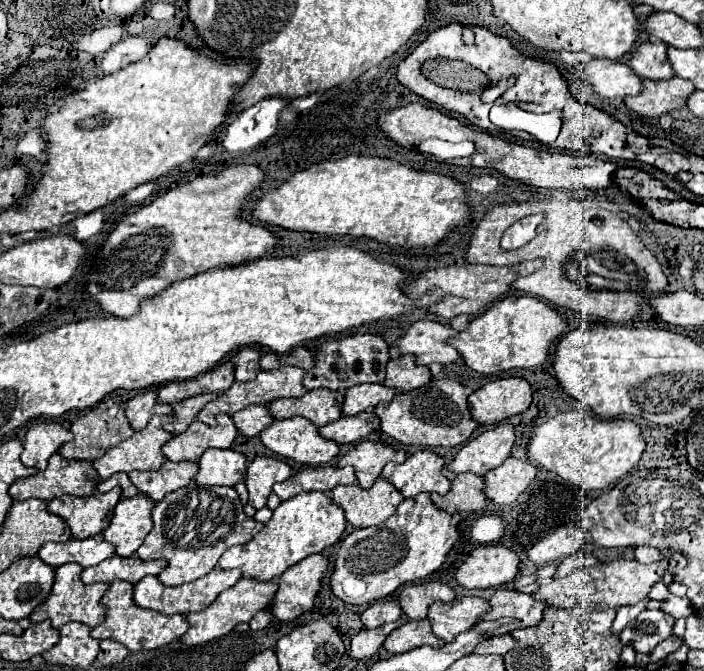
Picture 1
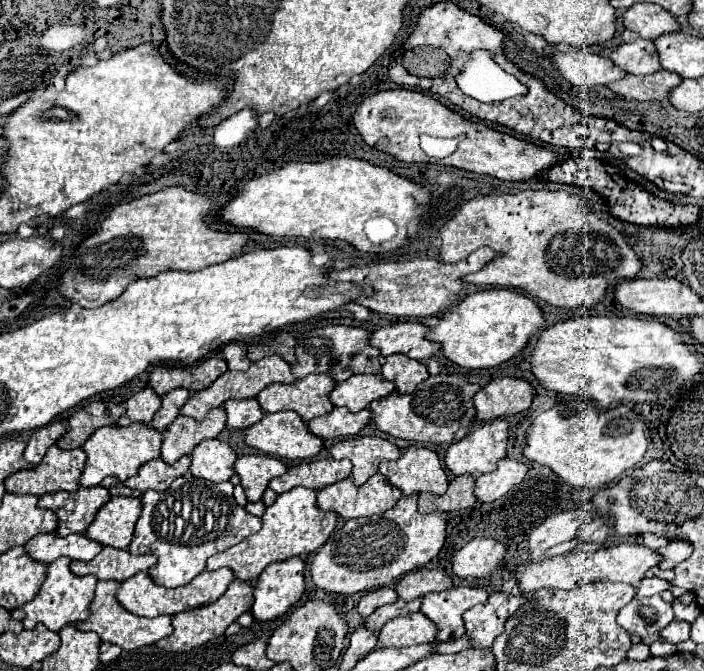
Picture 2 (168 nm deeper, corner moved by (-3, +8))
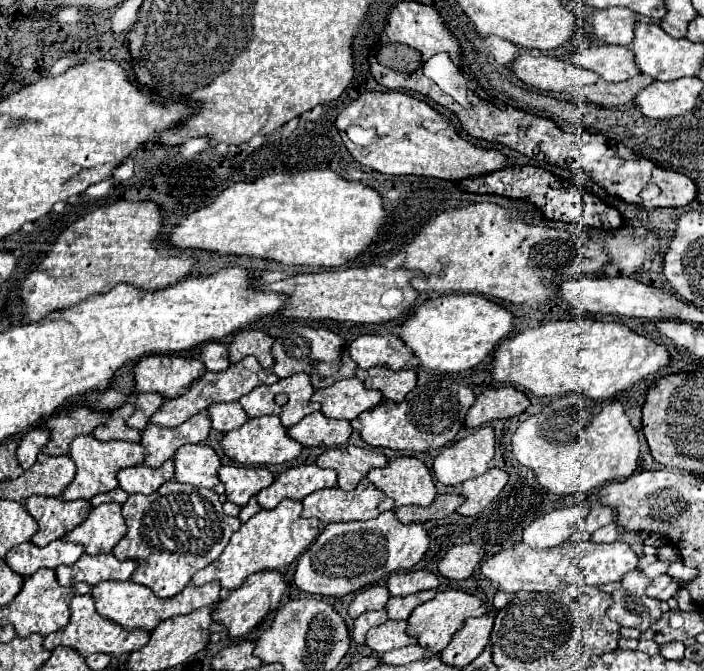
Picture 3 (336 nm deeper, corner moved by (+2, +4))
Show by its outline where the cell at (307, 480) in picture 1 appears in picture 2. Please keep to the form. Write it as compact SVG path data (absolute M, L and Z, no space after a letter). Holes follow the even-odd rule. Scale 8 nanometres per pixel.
M314 458L304 460L298 466L288 468L288 472L270 482L270 488L278 494L292 490L294 486L306 486L312 490L320 490L334 482L348 478L352 472L350 460L334 460L334 458Z

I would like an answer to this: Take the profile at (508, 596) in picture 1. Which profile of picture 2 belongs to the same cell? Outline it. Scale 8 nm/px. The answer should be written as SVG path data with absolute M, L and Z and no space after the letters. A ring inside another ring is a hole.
M494 592L490 594L490 600L486 604L478 604L464 612L464 624L466 624L466 634L474 642L474 648L490 648L494 640L504 632L506 620L518 610L518 598L508 594L508 592Z

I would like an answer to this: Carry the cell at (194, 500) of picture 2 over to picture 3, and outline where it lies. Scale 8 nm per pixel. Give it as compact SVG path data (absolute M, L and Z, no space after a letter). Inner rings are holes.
M175 480L165 482L149 496L131 494L121 514L127 524L127 534L113 548L113 556L117 560L135 560L137 568L131 580L151 588L157 598L179 594L197 570L219 558L231 534L241 526L237 518L225 516L219 496L213 490L191 488Z

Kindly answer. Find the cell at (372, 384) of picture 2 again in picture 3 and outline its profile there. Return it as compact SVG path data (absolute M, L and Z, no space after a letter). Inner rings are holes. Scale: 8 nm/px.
M345 378L327 388L315 390L313 402L321 404L321 412L329 418L355 420L361 412L375 408L383 396L381 392L367 390L359 378Z

